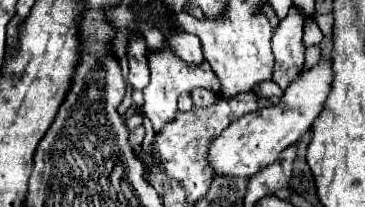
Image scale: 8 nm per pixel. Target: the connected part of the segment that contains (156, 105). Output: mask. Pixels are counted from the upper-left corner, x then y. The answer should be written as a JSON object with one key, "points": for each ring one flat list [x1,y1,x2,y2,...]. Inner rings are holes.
{"points":[[164,42,164,46,160,50,148,50,148,68,150,68,150,84,142,90,144,92,142,112,152,120,152,126,158,132,164,128,166,122,174,120,174,116,178,112,176,100,182,92,190,92,198,86,218,92,218,76,214,74,214,70,210,70,210,64,204,60,202,64,192,66,192,64,180,60,168,42]]}

